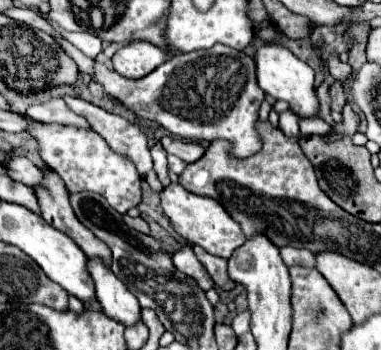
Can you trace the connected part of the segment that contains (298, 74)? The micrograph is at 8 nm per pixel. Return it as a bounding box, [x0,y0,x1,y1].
[254,43,318,117]

